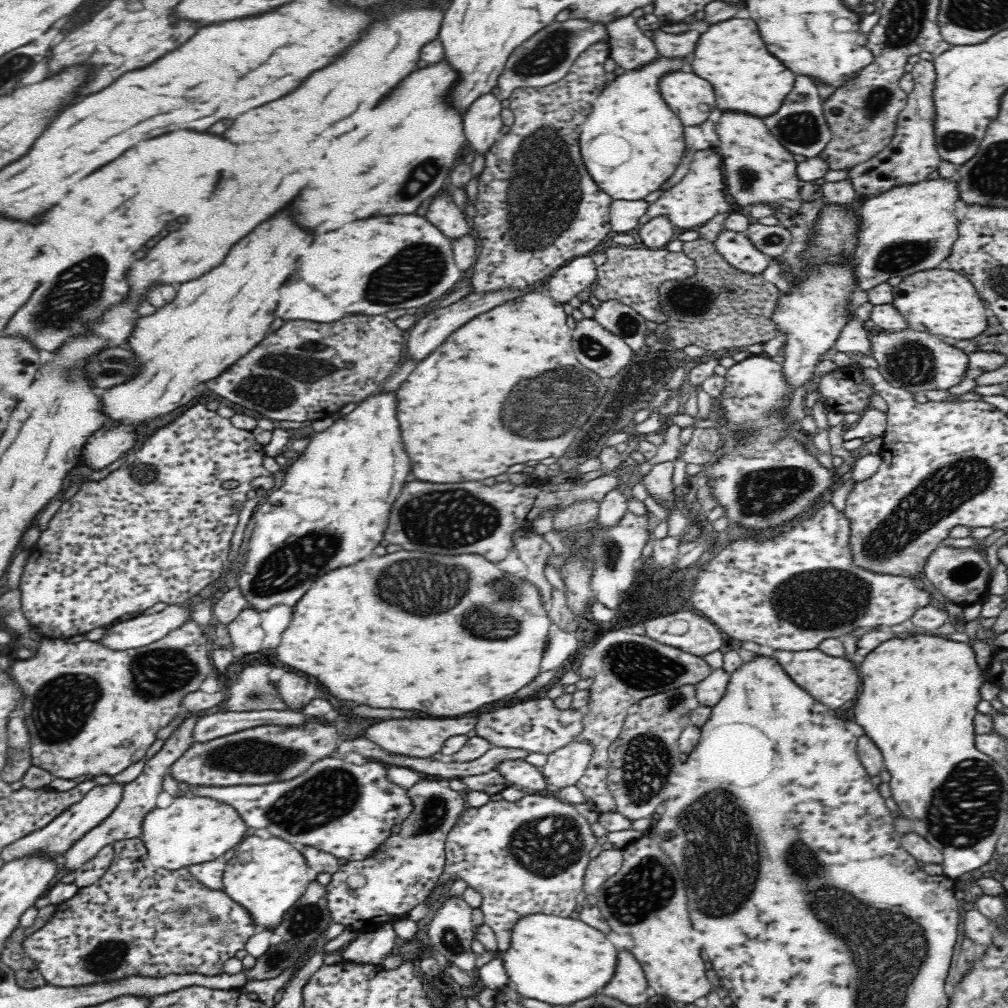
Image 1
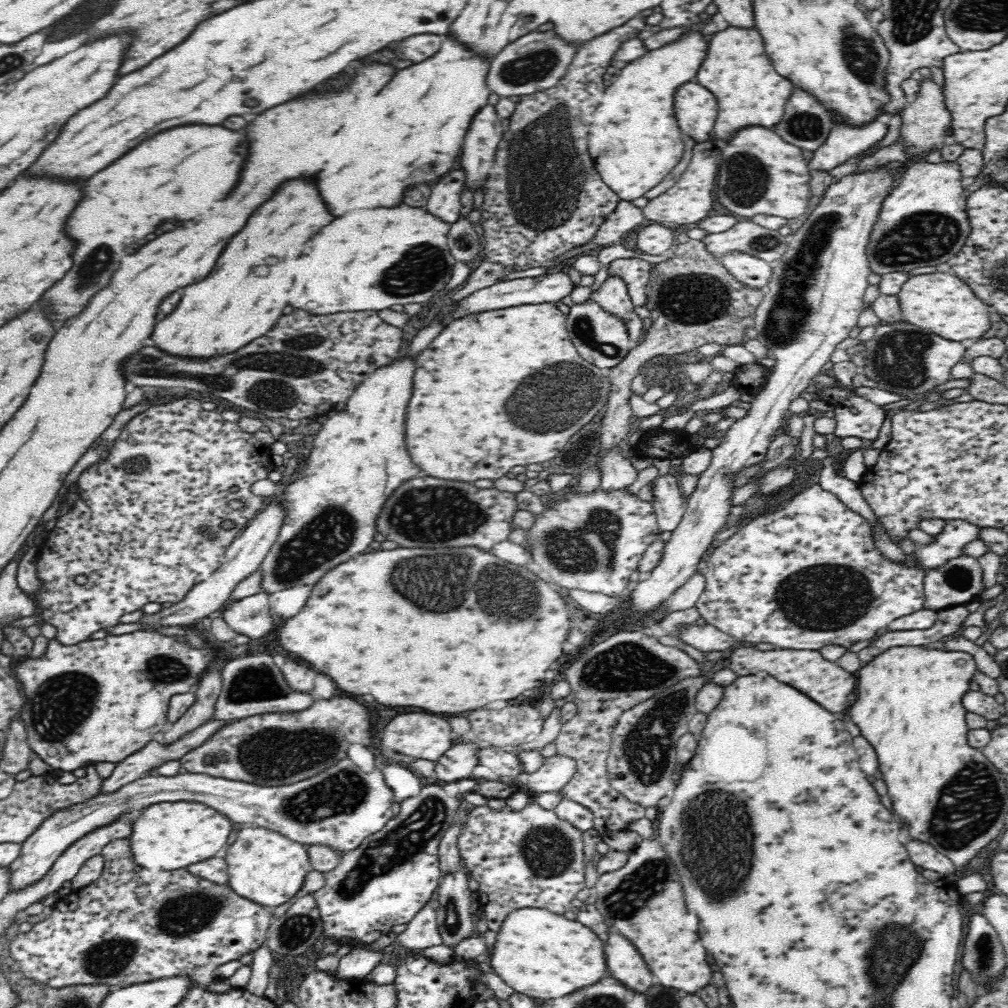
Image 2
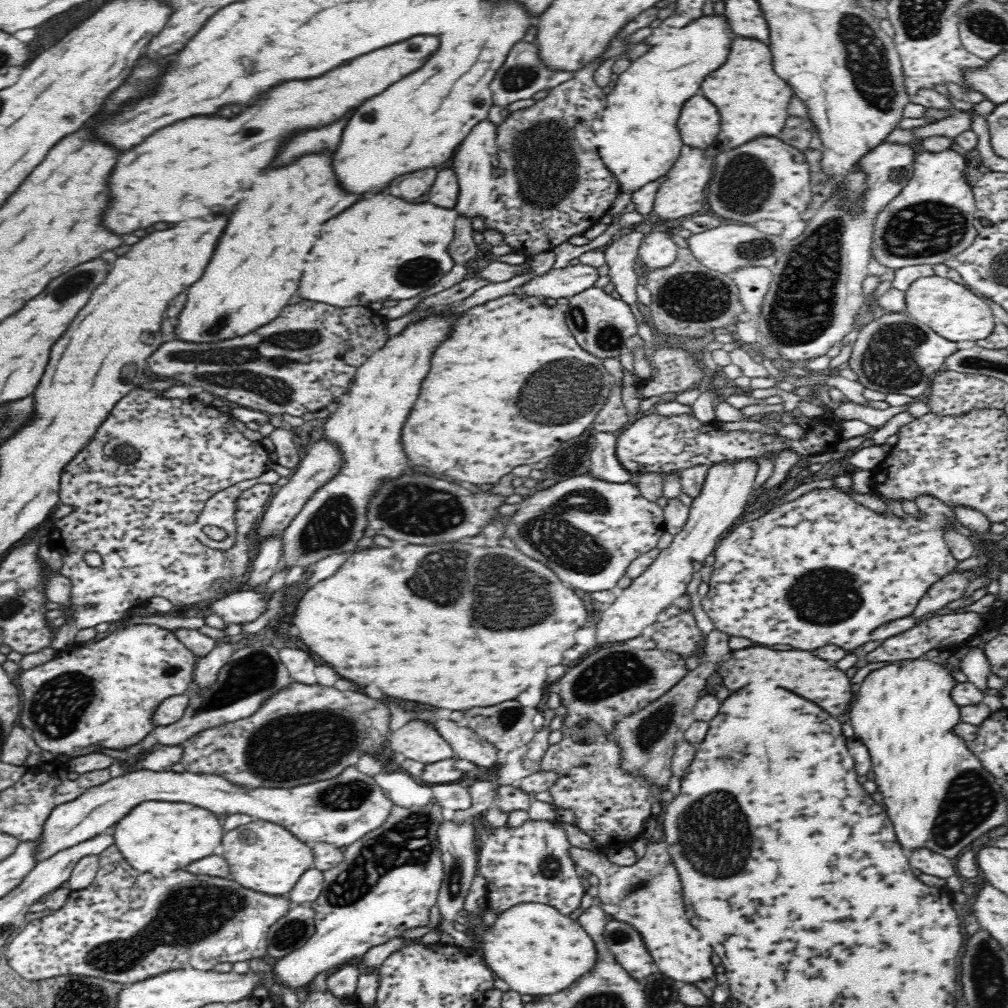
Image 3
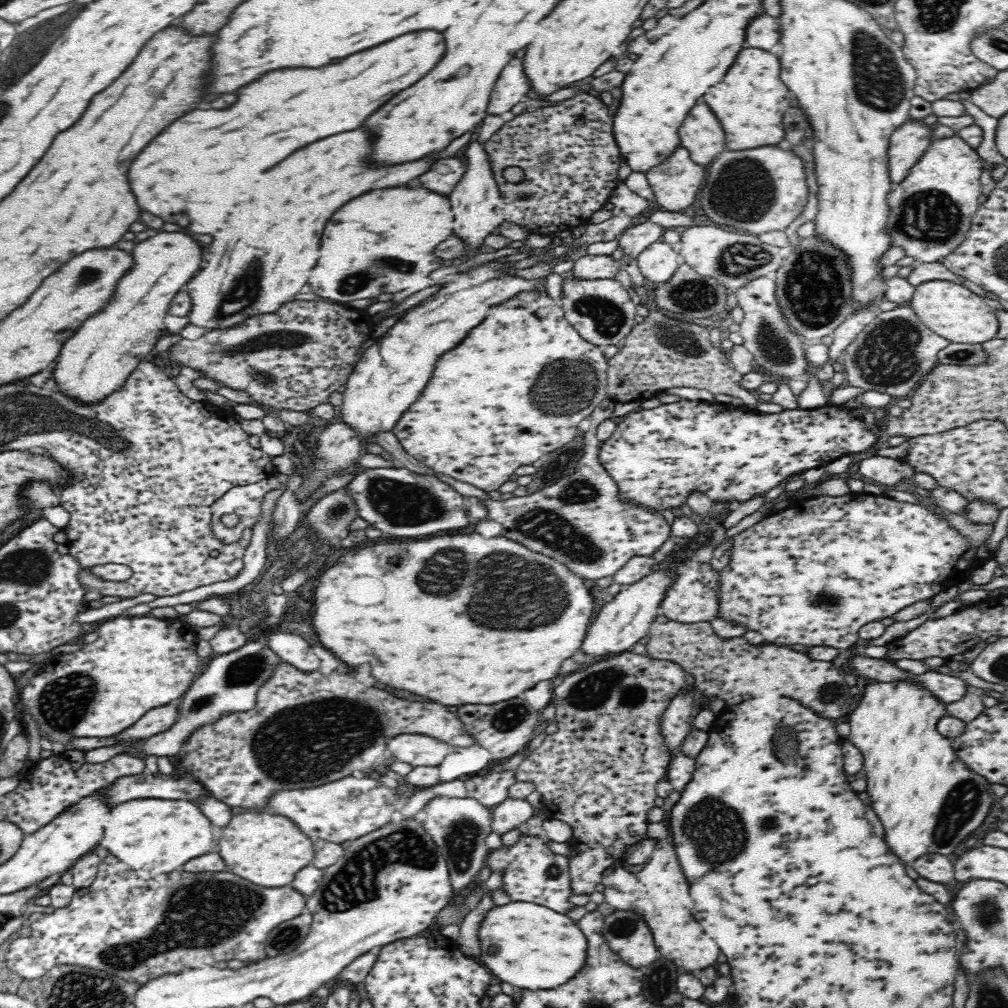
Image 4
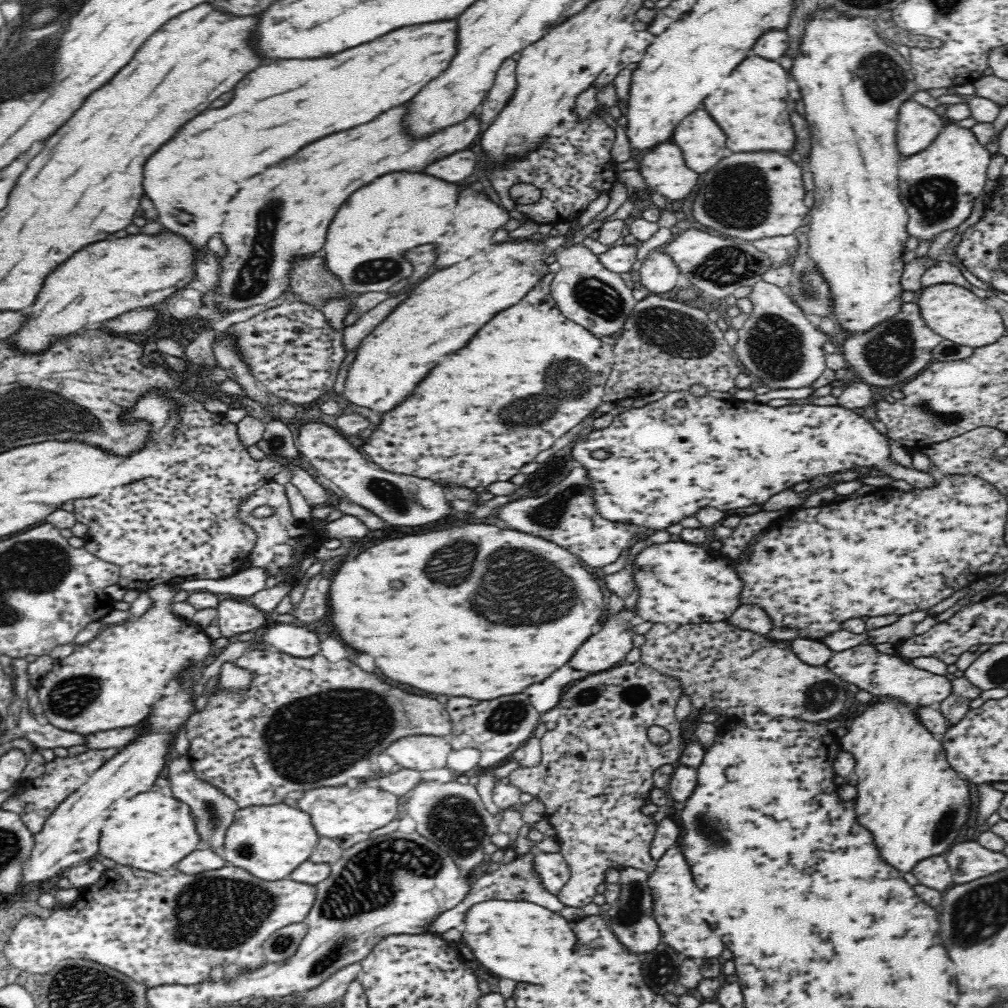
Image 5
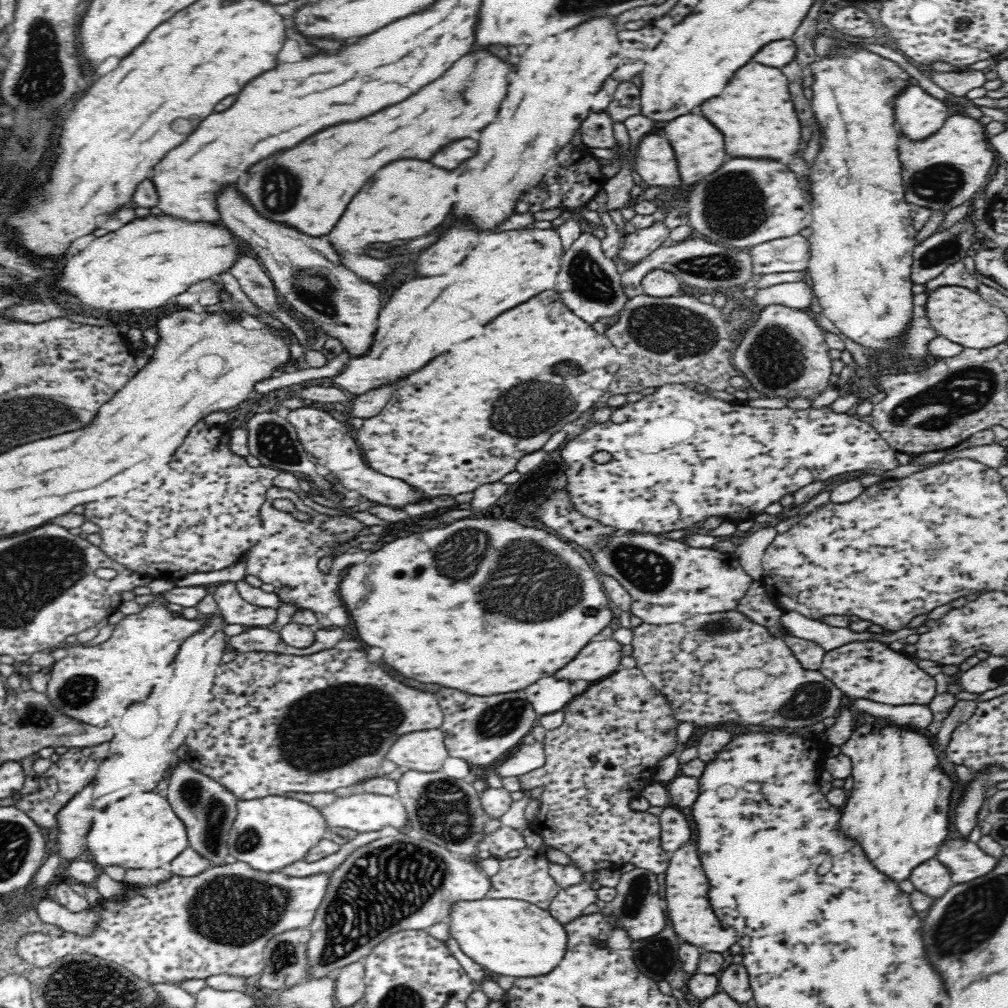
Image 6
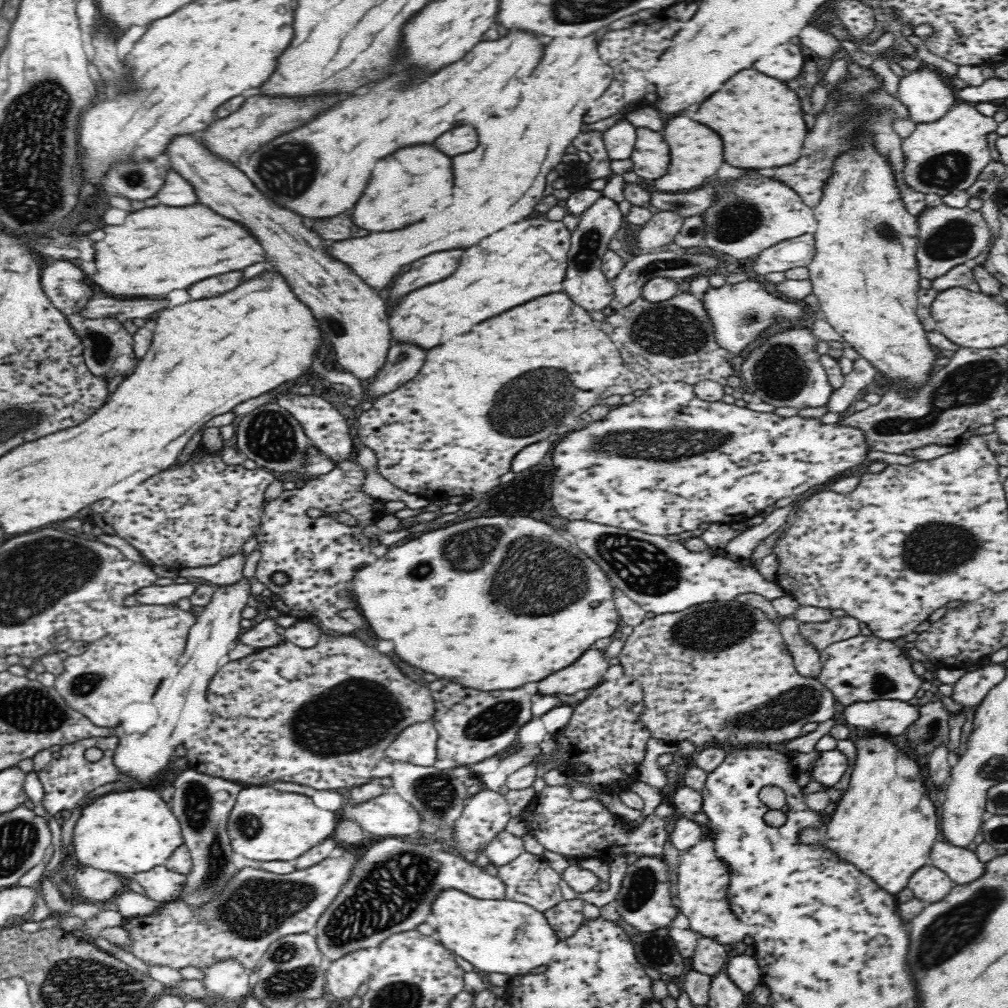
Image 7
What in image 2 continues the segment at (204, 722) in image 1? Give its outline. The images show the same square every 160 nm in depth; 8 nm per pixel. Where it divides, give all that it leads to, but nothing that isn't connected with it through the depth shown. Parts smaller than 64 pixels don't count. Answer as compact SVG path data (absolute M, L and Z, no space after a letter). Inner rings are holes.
M208 721L196 730L180 736L172 744L163 744L157 737L148 742L144 748L140 748L138 752L134 752L122 762L116 763L112 774L104 779L101 792L114 792L120 786L134 782L137 778L157 769L169 760L179 761L188 751L194 750L206 742L210 738L210 734L214 734L218 728L222 728L222 724L227 722Z

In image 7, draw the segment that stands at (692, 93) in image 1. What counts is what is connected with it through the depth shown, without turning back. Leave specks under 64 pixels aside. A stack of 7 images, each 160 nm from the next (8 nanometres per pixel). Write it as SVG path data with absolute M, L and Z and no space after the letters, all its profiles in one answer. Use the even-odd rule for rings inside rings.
M676 116L666 124L662 133L669 146L670 164L668 164L666 174L656 178L652 183L655 188L664 193L687 192L702 187L704 182L708 182L714 177L712 174L724 162L724 158L722 158L724 148L722 148L720 136L714 130L702 126L700 122L694 122L686 116Z

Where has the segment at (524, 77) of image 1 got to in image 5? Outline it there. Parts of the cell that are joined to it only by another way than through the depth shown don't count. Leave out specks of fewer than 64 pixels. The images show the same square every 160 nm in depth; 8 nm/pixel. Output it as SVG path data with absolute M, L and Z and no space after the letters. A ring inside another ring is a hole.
M506 58L506 62L502 62L498 74L496 74L496 82L490 88L484 104L482 104L482 114L480 120L490 120L492 116L496 116L506 102L512 98L514 90L516 90L516 78L514 78L514 68L516 68L516 60Z

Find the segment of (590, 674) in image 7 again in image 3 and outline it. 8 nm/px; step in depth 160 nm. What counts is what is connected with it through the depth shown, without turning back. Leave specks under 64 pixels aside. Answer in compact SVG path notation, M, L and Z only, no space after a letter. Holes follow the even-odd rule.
M740 462L728 466L716 464L708 468L704 486L691 504L688 520L682 530L674 535L671 545L661 550L656 560L602 612L594 629L596 644L623 643L640 636L644 628L656 622L658 614L686 593L695 569L715 552L720 536L731 530L732 524L746 513L744 506L753 491L758 469L757 462Z

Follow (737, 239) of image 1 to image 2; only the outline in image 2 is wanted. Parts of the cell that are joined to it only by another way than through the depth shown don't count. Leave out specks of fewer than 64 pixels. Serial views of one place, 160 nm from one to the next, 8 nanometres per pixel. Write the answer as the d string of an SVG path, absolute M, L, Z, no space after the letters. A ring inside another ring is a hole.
M731 252L721 258L726 270L748 289L764 289L771 284L771 263L740 252Z

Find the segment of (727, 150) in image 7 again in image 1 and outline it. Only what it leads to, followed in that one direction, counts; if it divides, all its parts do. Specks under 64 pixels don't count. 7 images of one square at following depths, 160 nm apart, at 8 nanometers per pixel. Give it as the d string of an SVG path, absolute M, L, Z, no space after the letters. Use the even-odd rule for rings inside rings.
M732 18L728 22L711 24L710 28L699 36L691 65L694 74L706 79L714 86L715 115L730 110L730 112L756 115L758 118L772 116L775 112L778 112L786 94L790 94L792 86L794 86L794 74L790 70L786 70L786 66L782 66L782 62L778 62L778 58L774 58L766 50L764 42L758 34L756 24L752 20L744 18Z

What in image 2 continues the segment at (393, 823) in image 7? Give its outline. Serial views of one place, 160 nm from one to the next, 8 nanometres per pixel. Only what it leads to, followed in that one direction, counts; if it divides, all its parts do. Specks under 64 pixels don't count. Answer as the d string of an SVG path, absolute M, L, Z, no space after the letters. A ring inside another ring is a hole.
M348 757L312 778L286 786L258 786L249 782L216 778L186 772L174 776L146 774L120 786L114 792L98 792L76 805L62 807L50 814L37 830L21 844L18 858L10 866L11 890L20 890L40 881L58 857L82 836L116 822L124 814L140 811L158 802L200 802L226 814L234 822L250 822L275 830L302 845L323 845L346 853L367 837L378 833L393 818L392 790L384 784L382 772L366 773Z

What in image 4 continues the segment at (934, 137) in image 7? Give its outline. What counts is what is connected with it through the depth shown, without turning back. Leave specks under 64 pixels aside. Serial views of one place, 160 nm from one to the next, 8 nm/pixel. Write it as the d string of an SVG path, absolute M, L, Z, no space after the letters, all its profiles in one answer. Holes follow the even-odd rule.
M957 133L934 138L906 178L893 185L888 195L892 246L902 246L917 263L938 262L948 256L964 239L983 199L980 176L986 166L976 149L968 146Z

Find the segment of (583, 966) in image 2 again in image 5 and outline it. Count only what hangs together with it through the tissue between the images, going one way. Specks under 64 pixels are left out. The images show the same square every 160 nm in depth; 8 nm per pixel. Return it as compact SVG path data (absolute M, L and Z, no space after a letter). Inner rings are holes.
M486 900L474 904L466 912L461 938L476 960L496 976L530 984L540 984L556 956L564 958L576 946L576 936L562 916L523 900Z

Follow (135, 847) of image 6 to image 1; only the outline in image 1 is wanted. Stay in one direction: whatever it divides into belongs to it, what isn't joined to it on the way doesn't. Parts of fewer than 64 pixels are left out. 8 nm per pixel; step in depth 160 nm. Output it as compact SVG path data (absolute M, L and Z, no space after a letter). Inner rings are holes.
M174 798L168 808L154 808L142 822L141 842L154 866L176 870L208 862L234 848L246 832L238 812L212 798Z

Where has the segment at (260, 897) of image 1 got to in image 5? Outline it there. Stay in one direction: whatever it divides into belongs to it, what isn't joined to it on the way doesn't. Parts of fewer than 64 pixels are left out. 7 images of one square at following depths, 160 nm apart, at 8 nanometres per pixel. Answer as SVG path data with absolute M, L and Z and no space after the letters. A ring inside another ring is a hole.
M284 802L239 809L234 824L226 832L224 859L264 881L286 879L301 862L309 860L318 845L318 830L312 822L308 812Z

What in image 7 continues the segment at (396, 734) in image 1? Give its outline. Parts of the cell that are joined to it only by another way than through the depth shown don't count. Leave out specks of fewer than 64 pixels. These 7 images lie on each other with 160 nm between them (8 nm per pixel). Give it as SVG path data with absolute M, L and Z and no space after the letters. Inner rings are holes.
M432 721L414 722L406 726L394 742L386 748L391 760L412 763L418 766L432 766L436 762L438 731Z

